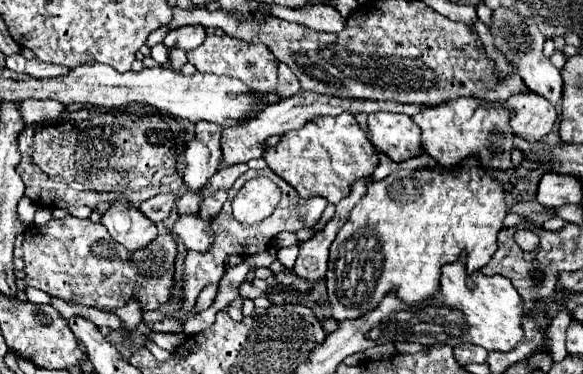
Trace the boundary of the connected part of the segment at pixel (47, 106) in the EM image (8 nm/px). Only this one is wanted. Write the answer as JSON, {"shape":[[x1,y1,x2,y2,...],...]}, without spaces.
{"shape":[[24,100,20,102,20,112,24,124,44,124,44,122,56,122,60,118,60,112,66,106,54,100]]}

